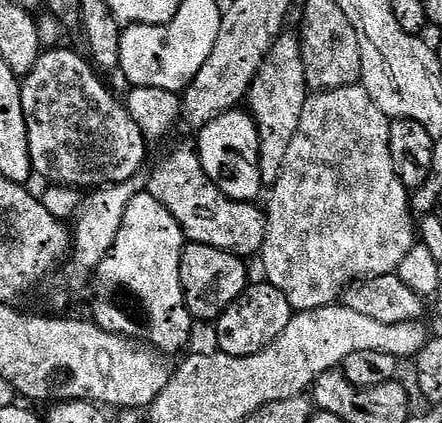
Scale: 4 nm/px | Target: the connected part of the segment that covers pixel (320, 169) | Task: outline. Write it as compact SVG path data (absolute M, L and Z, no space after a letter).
M361 85L312 94L308 98L305 109L301 109L301 121L297 125L297 133L289 145L289 153L285 157L283 172L279 180L270 188L271 204L265 207L267 240L263 242L261 252L263 271L267 274L264 275L266 282L281 289L281 293L285 293L285 297L296 312L316 311L322 307L332 306L352 283L360 279L371 279L375 275L389 275L398 272L399 266L405 261L411 247L417 243L417 231L414 226L411 228L411 215L407 212L409 191L397 177L397 173L393 169L393 161L389 157L391 124L392 120L388 119L385 113L381 113L381 109L377 109L373 97L369 97L369 93Z

